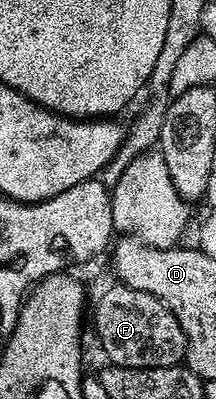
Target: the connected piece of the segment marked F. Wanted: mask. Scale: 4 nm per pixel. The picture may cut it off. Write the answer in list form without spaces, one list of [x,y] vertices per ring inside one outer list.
[[[117,282],[94,305],[96,335],[109,364],[134,369],[174,367],[185,358],[188,342],[178,317],[160,299]]]

